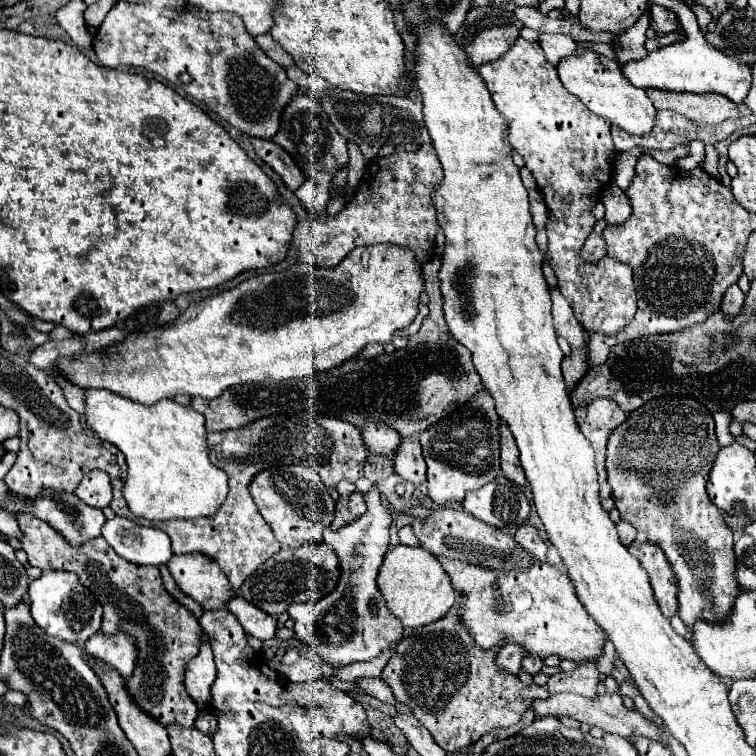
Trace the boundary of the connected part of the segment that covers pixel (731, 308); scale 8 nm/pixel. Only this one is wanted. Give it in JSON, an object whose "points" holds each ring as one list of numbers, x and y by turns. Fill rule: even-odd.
{"points":[[734,284,726,290,720,310,726,314,738,314,742,310,742,304,744,304,744,292,738,288,738,284]]}

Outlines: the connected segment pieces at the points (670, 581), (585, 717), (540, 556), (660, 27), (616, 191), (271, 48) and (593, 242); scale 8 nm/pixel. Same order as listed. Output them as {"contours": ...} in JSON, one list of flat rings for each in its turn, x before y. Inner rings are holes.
{"contours":[[[644,542,644,546,630,544,630,554,640,560,642,568,648,572,650,586,654,590,654,598,666,618,674,616,678,610,676,600,676,586,674,586,674,572,670,570,670,564,666,562,662,550,658,546]],[[552,694,546,700,534,700,532,702,532,710,536,716,554,716,554,718,562,718,562,716,570,716,574,720,578,720,580,724,586,724,590,728,598,726,608,734,618,734,622,738,630,738,630,736,646,736,652,740,660,740,660,728,652,722,648,722,638,710,628,710,622,704,622,696,620,694,602,694,596,698,586,698,580,694]],[[522,524,522,526,518,528,514,540,516,540,524,550,528,550,528,552,534,556,536,562,540,562,540,564,546,562,546,550,548,550,548,546,544,544,544,540,540,538,540,534,538,534,538,530,536,530,534,526]],[[652,4,650,14,652,14,650,16,650,28,656,32,656,38,660,38,660,36,664,36,676,28,676,20,674,20,672,10,658,6,658,4]],[[608,184,602,192,600,192,600,202,606,208,604,220,608,222,608,226,618,226,622,222,628,220,630,214,630,202,626,202,624,192,618,186]],[[262,34,262,36,256,36,254,38,256,40,256,44,258,44,258,48,262,48,266,54,268,54,268,58,272,58,276,64,280,64,282,68,288,68,288,66,292,66,294,64,294,60,288,56,288,52,284,52,274,40,272,40,272,36,270,34]],[[590,234,580,250,580,258,584,262,598,262,600,258,604,258,604,254,606,254,606,246,604,246,602,238,596,234]]]}

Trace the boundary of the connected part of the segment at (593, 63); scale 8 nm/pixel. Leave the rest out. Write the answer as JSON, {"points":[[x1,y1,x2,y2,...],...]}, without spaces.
{"points":[[586,50,582,54,574,54,566,60,562,60,556,68,558,68,558,76,560,76,564,88,568,92,572,92,574,96,578,96,586,104,588,110,592,110,594,114,620,126,628,134,648,136,652,132,654,120,656,120,656,108,652,106,652,102,644,90,630,86,630,82,626,82,626,78,622,78,620,64,616,64,614,60,610,60,606,56]]}

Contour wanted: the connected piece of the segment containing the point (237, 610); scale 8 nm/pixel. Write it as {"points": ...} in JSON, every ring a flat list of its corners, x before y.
{"points":[[236,596,230,606,226,606,240,622,246,634,258,638,258,640,270,640,276,634,276,618,270,618,268,614,262,614,256,606,250,606,244,598]]}

